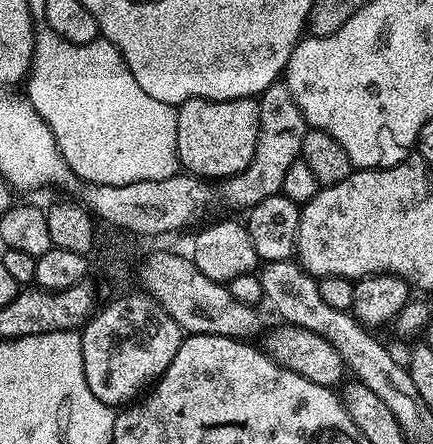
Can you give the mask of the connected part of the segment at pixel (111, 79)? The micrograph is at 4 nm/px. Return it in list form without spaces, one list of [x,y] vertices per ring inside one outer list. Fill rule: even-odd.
[[[45,23],[39,24],[33,30],[33,53],[25,85],[25,96],[48,123],[60,147],[60,155],[64,155],[68,167],[72,167],[72,171],[82,181],[123,185],[168,179],[179,172],[176,151],[177,108],[160,103],[160,99],[152,99],[152,95],[148,95],[148,91],[136,83],[136,75],[128,71],[128,63],[124,63],[120,51],[111,41],[99,39],[79,45],[68,43]]]

